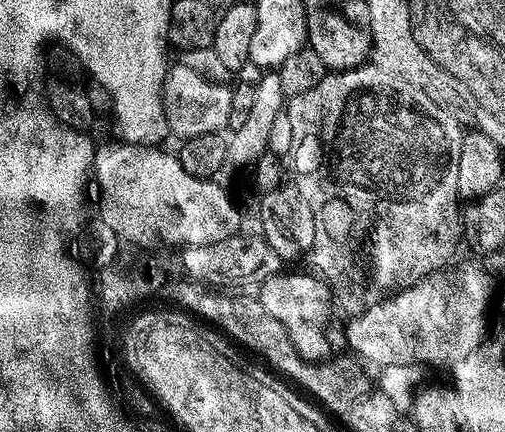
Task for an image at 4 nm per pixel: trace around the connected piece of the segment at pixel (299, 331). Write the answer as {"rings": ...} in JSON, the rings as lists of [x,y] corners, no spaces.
{"rings":[[[287,271],[260,280],[259,298],[263,309],[267,309],[267,313],[271,313],[275,321],[280,321],[283,329],[287,329],[291,341],[304,359],[320,361],[330,358],[338,350],[336,347],[340,343],[342,346],[343,343],[342,332],[339,327],[337,331],[337,323],[333,320],[333,299],[329,296],[330,284],[319,277],[315,279],[311,275]]]}

